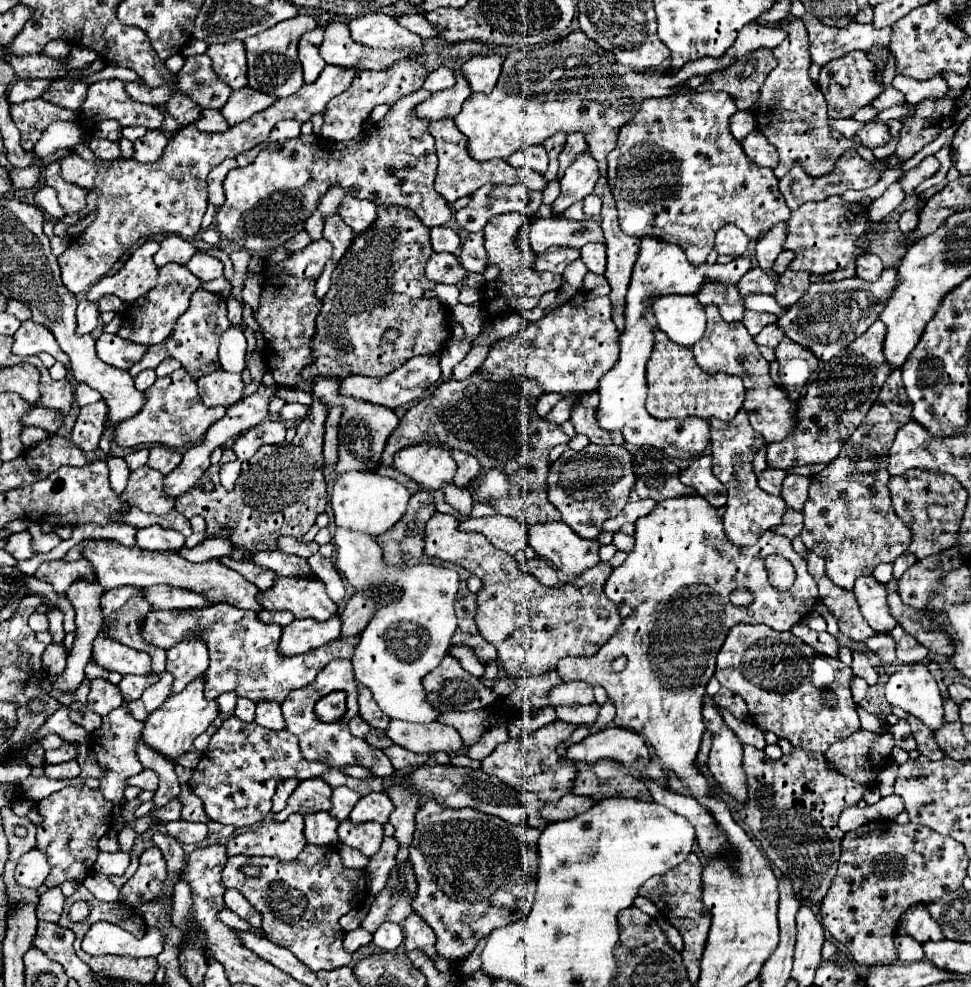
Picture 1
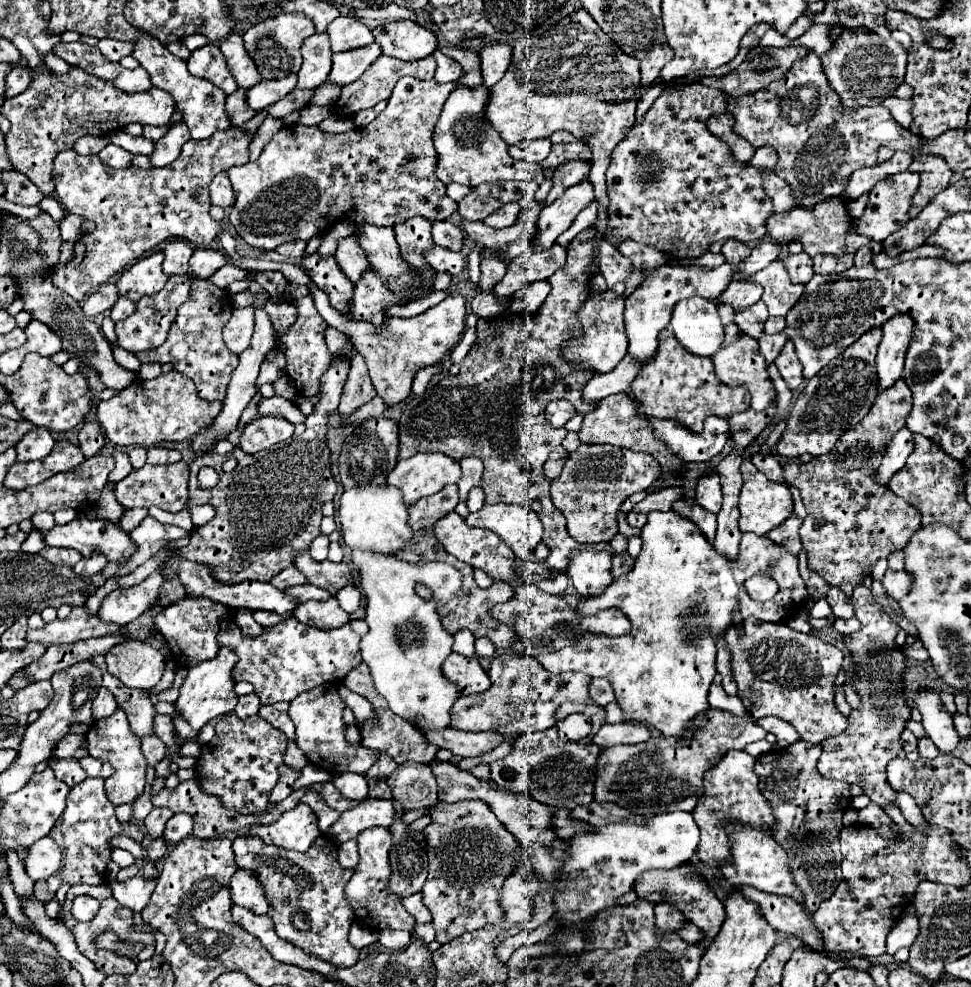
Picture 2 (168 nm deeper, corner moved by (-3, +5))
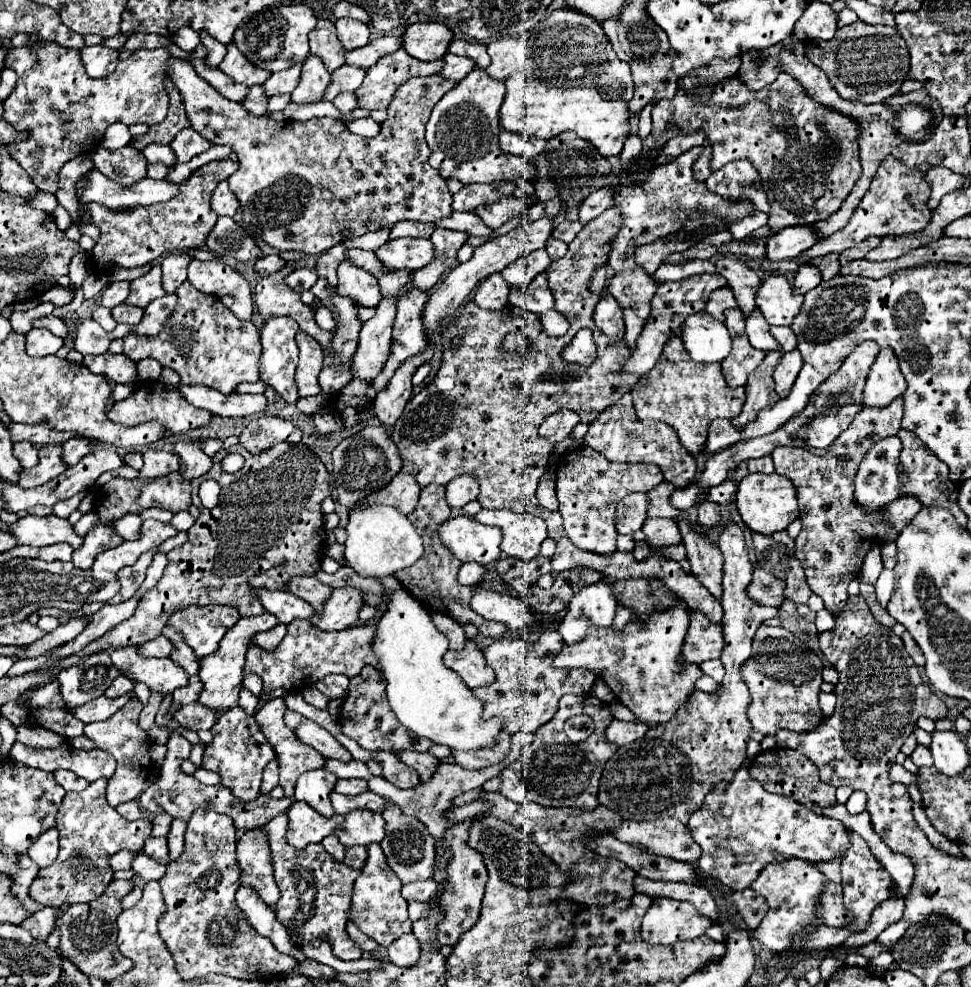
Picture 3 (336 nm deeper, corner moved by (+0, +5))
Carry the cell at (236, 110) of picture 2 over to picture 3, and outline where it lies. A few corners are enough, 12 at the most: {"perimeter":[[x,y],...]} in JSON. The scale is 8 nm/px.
{"perimeter":[[261,85],[249,87],[245,109],[253,115],[263,115],[267,97]]}

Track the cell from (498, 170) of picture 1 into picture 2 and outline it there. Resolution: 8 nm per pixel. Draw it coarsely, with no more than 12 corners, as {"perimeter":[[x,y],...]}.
{"perimeter":[[458,85],[434,127],[436,177],[544,181],[486,119],[490,89]]}

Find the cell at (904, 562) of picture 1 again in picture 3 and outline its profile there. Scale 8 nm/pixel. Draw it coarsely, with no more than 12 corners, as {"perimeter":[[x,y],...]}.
{"perimeter":[[895,543],[881,547],[883,565],[895,567]]}

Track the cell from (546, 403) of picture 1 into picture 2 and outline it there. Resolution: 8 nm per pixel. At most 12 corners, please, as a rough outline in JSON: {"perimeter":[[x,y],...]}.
{"perimeter":[[550,401],[544,417],[550,427],[564,427],[576,415],[568,401]]}

